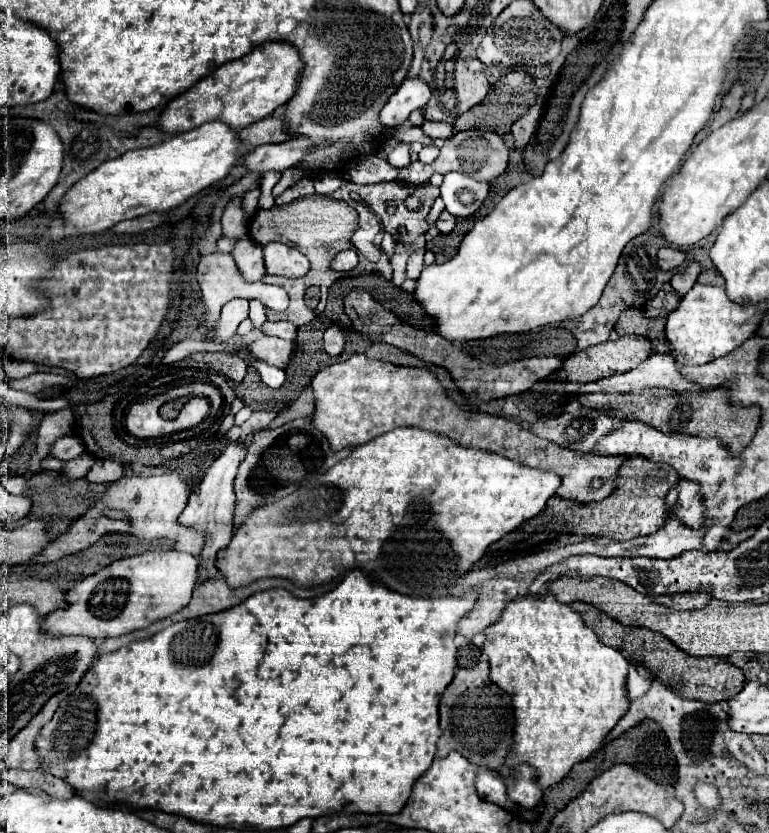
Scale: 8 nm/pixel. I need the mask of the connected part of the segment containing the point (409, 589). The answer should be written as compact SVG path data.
M400 426L400 428L394 428L374 440L362 444L362 446L356 446L350 452L350 456L340 460L334 468L330 468L326 472L326 476L318 476L318 480L310 480L310 484L304 484L298 492L292 492L290 496L286 496L278 502L266 504L266 508L258 508L258 512L254 512L254 516L246 518L246 524L242 524L242 530L238 530L232 536L230 544L218 554L220 560L216 560L216 568L224 574L230 588L246 586L246 584L250 584L258 578L266 578L266 576L286 576L286 578L294 580L298 586L308 588L314 584L330 582L342 574L346 574L352 568L362 568L366 572L376 572L378 578L394 592L418 596L418 598L434 598L434 596L446 594L458 582L458 578L462 578L468 570L472 570L474 564L484 556L484 552L488 550L490 544L498 542L502 536L516 530L524 520L530 520L540 510L544 510L546 502L556 494L558 486L560 486L560 476L554 472L538 470L538 468L508 460L508 458L494 454L494 452L488 452L488 450L474 450L474 448L460 446L458 442L450 440L444 434L436 434L436 432L414 428L414 426Z

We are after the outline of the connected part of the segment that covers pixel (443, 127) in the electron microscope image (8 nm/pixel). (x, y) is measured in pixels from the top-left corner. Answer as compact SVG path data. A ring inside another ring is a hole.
M426 120L420 128L430 138L450 138L452 136L452 126L444 124L444 122L430 122L430 120Z

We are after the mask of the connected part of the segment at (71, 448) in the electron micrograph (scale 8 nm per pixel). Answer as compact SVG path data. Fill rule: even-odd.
M72 436L56 440L56 444L52 446L52 454L60 460L74 460L74 458L82 456L83 452L85 452L85 446L82 444L82 440L72 438Z

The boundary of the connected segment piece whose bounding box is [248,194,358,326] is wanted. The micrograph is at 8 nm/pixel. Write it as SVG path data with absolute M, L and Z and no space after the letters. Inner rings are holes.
M312 194L304 198L296 198L290 204L272 206L270 210L260 210L250 220L248 234L258 244L266 242L284 242L298 248L308 260L310 260L310 272L304 278L284 278L284 276L264 276L262 280L268 284L278 284L286 288L290 296L290 306L286 310L286 316L274 310L266 310L268 320L290 320L294 326L304 326L310 320L314 320L318 314L324 312L328 288L342 276L348 276L344 272L336 272L330 268L330 260L338 250L354 250L354 244L350 236L358 230L358 212L342 202L334 200L332 196L324 194Z

